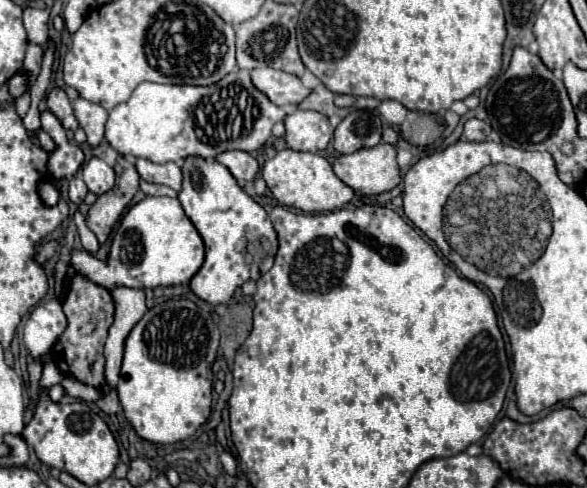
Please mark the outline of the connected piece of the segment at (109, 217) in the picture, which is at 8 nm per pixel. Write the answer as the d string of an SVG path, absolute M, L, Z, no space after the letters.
M124 156L116 158L114 172L116 172L114 188L108 190L106 194L98 196L98 200L90 206L88 216L86 216L88 228L96 234L96 238L100 242L106 242L112 226L118 222L120 214L130 204L130 200L138 192L138 184L140 184L140 174L138 174L136 166L132 164L132 160L128 160Z

